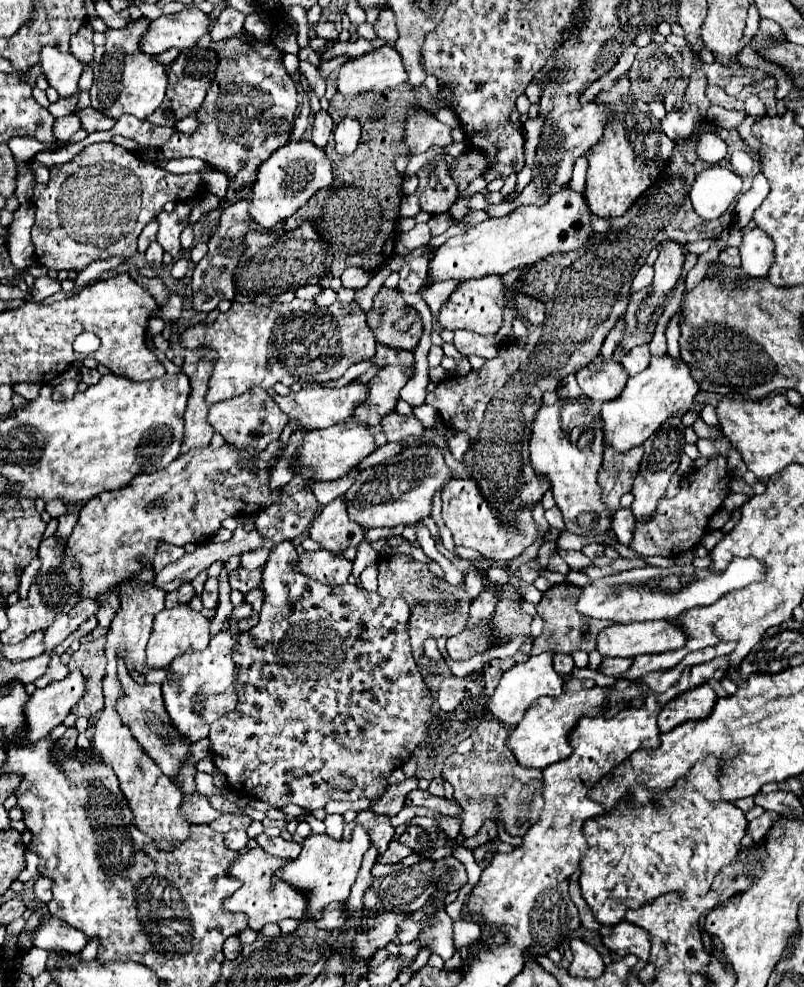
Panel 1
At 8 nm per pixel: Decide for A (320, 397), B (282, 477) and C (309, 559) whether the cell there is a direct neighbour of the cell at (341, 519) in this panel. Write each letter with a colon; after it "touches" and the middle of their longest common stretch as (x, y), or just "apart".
A: apart
B: apart
C: touches (331, 553)

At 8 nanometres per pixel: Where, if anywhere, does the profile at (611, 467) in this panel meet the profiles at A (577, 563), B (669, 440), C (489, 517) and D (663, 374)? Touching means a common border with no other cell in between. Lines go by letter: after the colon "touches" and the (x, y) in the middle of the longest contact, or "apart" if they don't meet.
A: apart
B: touches (638, 469)
C: apart
D: touches (621, 452)

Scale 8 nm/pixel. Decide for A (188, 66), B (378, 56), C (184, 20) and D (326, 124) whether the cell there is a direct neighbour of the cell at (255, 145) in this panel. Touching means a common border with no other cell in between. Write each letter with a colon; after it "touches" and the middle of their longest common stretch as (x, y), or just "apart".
A: touches (212, 77)
B: apart
C: touches (200, 37)
D: apart

